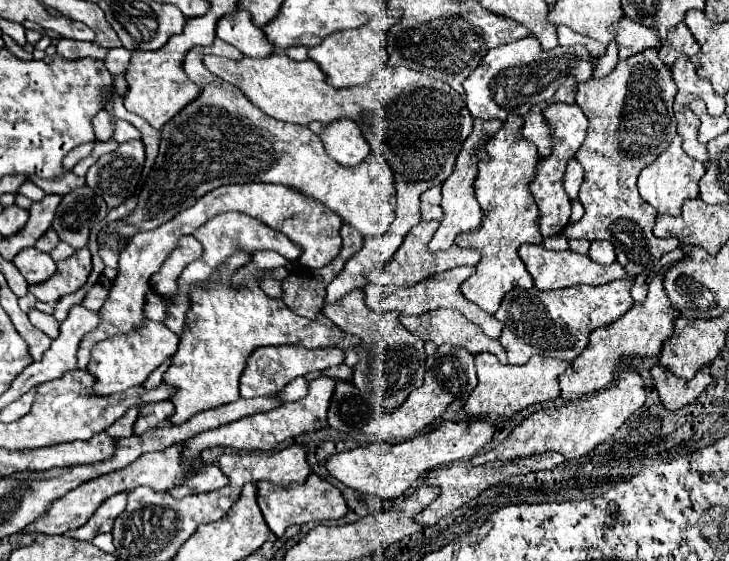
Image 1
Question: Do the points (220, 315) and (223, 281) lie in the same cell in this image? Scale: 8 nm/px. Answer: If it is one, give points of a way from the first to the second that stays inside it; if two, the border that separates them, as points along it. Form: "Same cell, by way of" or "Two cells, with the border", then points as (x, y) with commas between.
Same cell, by way of (224, 298)

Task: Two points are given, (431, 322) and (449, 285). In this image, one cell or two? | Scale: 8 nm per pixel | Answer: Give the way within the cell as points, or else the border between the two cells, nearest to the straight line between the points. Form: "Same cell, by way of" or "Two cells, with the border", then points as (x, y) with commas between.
Two cells, with the border (399, 314), (424, 315), (437, 309), (456, 309), (461, 311), (469, 321), (481, 327), (485, 335), (499, 340)

